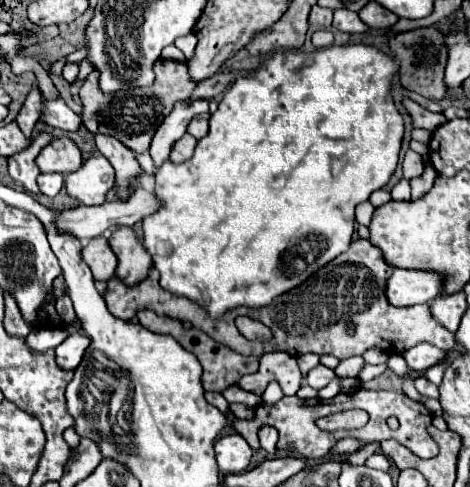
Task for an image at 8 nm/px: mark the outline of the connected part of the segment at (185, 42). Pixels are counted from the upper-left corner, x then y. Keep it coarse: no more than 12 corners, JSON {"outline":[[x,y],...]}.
{"outline":[[190,33],[175,40],[186,61],[194,57],[196,37]]}

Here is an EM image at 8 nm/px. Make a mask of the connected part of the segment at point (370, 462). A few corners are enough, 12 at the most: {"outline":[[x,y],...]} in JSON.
{"outline":[[384,453],[366,459],[366,467],[388,471],[390,461]]}

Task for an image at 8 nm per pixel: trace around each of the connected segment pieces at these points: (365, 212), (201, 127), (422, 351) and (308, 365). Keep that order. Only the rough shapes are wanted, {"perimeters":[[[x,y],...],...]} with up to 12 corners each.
{"perimeters":[[[370,201],[356,207],[358,225],[368,225],[372,221]],[[210,113],[196,115],[188,123],[188,133],[202,139],[208,133]],[[416,345],[404,353],[410,369],[424,371],[448,359],[430,345]],[[314,353],[298,357],[302,375],[318,365],[318,355]]]}

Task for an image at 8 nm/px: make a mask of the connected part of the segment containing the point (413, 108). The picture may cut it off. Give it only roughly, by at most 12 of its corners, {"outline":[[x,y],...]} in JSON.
{"outline":[[412,99],[404,107],[414,119],[414,127],[434,131],[448,119],[432,113]]}

